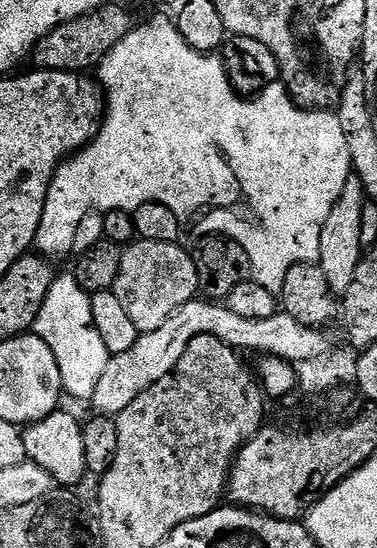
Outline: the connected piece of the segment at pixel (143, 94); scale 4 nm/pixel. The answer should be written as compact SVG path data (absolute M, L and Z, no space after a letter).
M170 18L151 19L140 27L139 24L132 26L129 34L117 41L113 49L109 49L107 56L98 65L97 74L98 86L105 96L105 114L94 139L82 151L64 159L51 178L45 209L42 210L41 225L37 229L33 244L38 254L48 261L68 258L73 249L77 228L87 215L113 210L134 213L142 203L160 203L173 209L184 232L192 231L195 237L222 235L224 239L232 239L234 243L241 245L241 249L245 249L249 257L250 278L272 293L278 293L283 288L285 273L289 273L293 265L318 263L321 253L321 229L325 225L325 217L329 217L329 209L333 209L337 197L341 197L345 185L353 178L349 145L345 141L345 131L341 129L341 121L334 110L308 111L305 107L298 107L291 100L287 88L279 81L266 84L258 92L260 95L256 99L238 99L235 96L236 88L232 86L233 81L223 68L222 58L215 53L203 54L191 48L182 39L176 24Z

